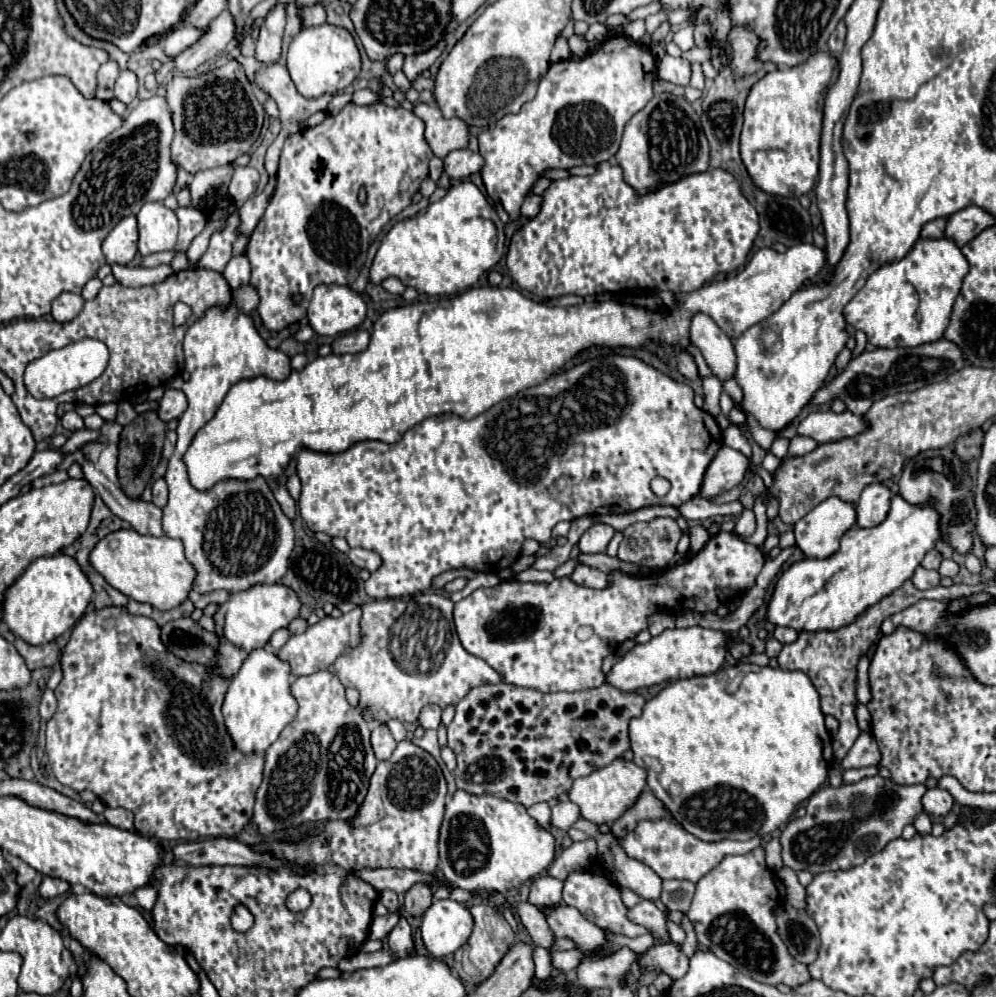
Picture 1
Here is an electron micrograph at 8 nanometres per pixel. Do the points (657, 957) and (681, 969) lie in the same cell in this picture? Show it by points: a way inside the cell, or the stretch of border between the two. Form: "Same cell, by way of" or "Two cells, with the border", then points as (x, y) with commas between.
Same cell, by way of (677, 971)

